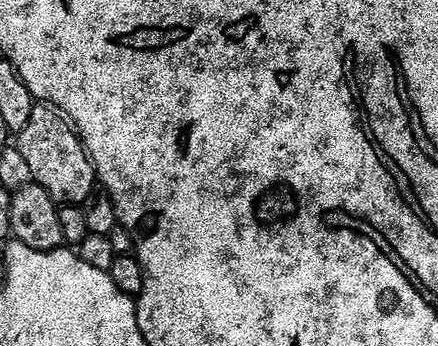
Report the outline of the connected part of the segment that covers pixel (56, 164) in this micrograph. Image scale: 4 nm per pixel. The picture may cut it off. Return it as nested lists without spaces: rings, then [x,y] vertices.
[[[37,102],[34,113],[30,113],[30,122],[26,129],[18,132],[18,146],[22,157],[30,165],[32,182],[36,183],[58,205],[83,205],[92,198],[98,187],[96,170],[92,167],[92,158],[84,148],[80,132],[71,119],[58,105]]]

